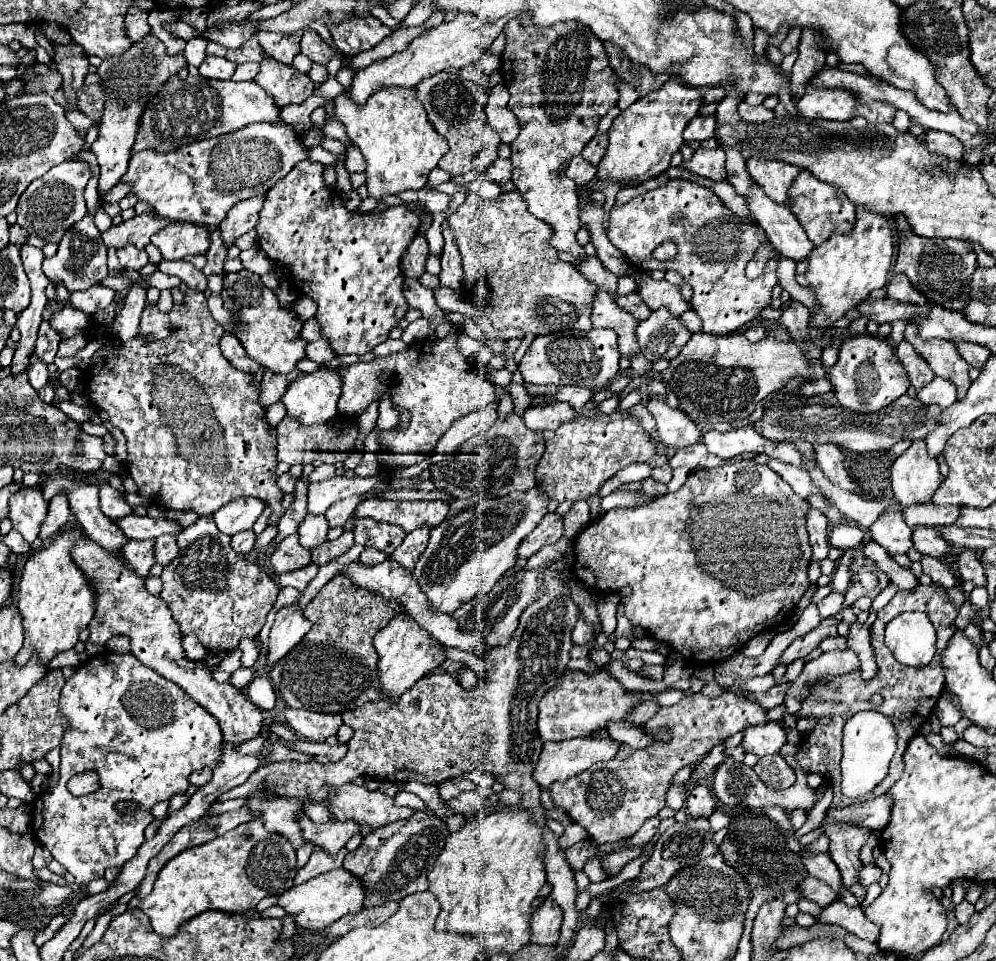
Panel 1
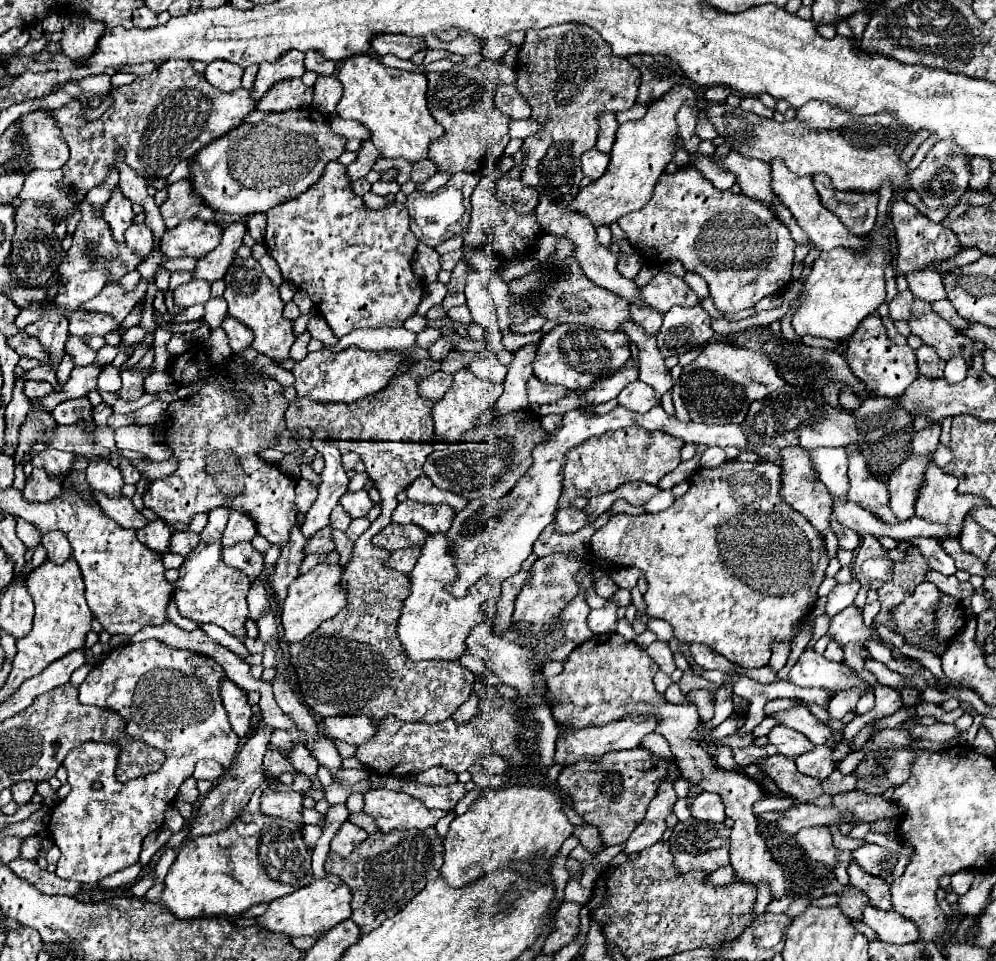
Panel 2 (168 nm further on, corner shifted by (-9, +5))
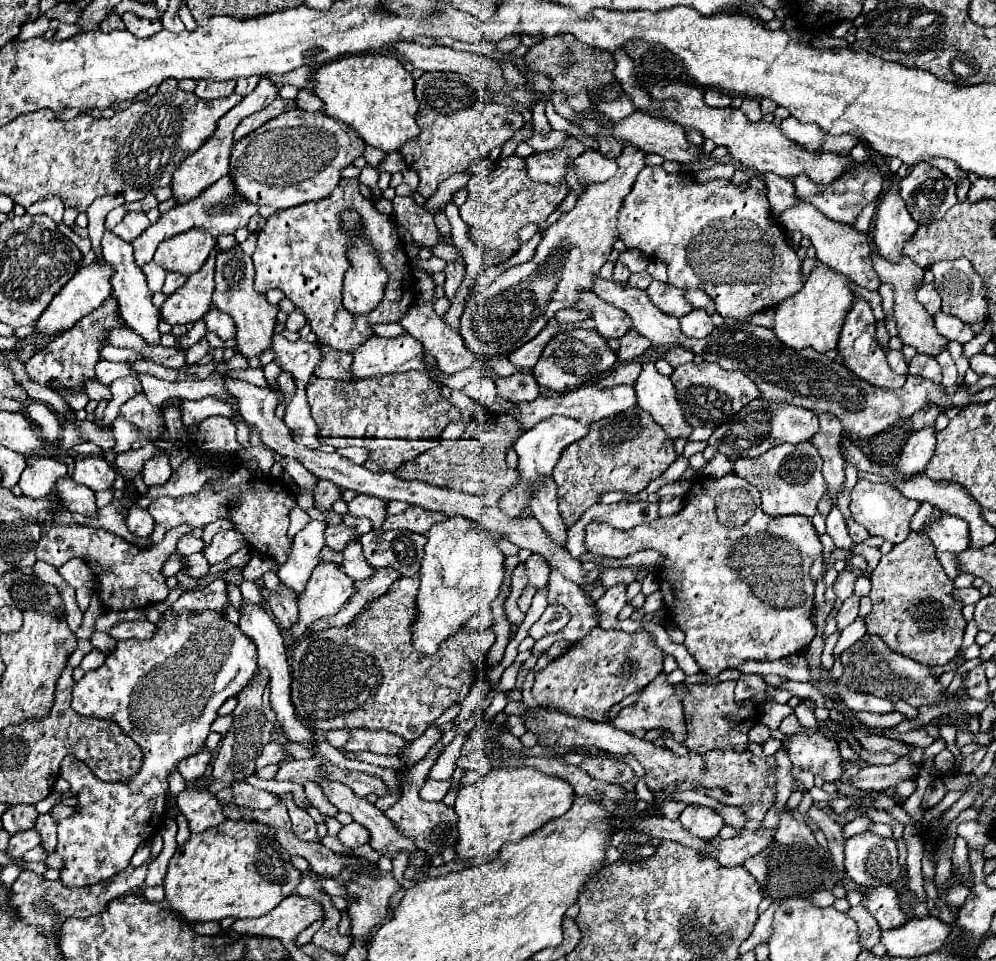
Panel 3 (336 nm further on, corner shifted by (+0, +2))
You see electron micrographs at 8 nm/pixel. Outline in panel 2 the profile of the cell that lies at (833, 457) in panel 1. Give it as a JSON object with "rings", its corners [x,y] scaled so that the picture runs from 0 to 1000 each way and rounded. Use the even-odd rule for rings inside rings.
{"rings":[[[862,470],[852,472],[852,510],[850,518],[866,529],[874,531],[889,543],[901,543],[899,535],[893,529],[891,504],[877,497],[870,489],[870,481]]]}

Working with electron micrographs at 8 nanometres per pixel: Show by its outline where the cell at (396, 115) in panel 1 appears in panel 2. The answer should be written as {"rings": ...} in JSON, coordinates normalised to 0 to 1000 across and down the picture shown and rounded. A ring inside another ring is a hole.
{"rings":[[[358,56],[342,67],[338,81],[344,87],[344,102],[338,108],[338,119],[362,127],[372,137],[372,148],[383,164],[405,164],[417,171],[427,166],[433,148],[445,142],[443,129],[429,112],[429,81],[425,75],[389,71],[372,56]]]}

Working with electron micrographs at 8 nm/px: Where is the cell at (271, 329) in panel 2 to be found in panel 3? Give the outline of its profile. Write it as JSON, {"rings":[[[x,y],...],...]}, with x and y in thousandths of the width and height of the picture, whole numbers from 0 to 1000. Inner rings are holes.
{"rings":[[[241,255],[231,261],[221,261],[217,265],[217,303],[213,315],[223,326],[229,326],[237,338],[237,355],[239,363],[245,371],[259,371],[273,357],[273,347],[277,340],[279,319],[267,313],[267,307],[255,303],[255,278],[253,267],[247,265]]]}

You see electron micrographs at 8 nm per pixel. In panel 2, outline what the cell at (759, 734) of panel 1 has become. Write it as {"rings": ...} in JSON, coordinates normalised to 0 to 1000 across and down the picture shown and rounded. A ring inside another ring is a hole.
{"rings":[[[784,753],[776,755],[774,762],[770,764],[770,768],[772,768],[772,774],[776,774],[780,778],[782,785],[792,787],[792,789],[800,789],[816,778],[816,774],[804,762],[798,762]]]}

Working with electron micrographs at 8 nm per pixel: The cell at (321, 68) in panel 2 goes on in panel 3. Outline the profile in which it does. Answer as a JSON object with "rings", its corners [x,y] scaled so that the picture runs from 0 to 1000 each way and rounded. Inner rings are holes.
{"rings":[[[299,70],[287,78],[267,78],[279,93],[285,91],[285,88],[295,88],[299,93],[307,91],[307,86],[311,84],[311,78],[313,78],[313,72],[311,70]]]}

